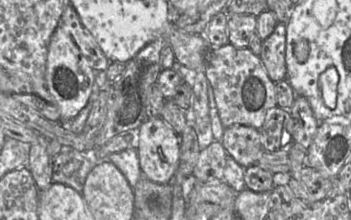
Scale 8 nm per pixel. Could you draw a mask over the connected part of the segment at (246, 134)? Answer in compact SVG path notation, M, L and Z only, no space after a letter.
M246 125L226 127L221 143L227 153L243 168L254 166L264 152L260 131Z

